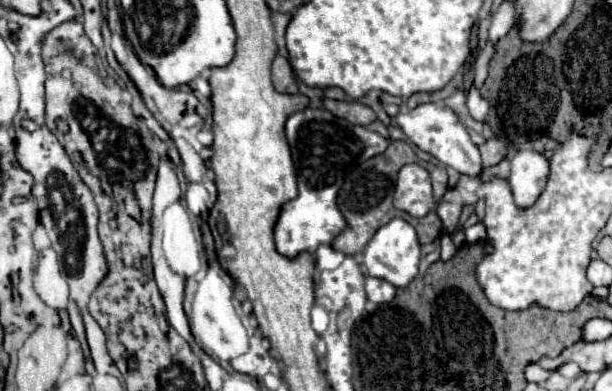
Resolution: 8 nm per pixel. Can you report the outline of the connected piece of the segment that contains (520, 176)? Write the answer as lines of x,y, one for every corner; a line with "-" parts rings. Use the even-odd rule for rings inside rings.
519,151
511,159
511,175
507,179
519,209
529,209
543,193
549,177
549,161
537,151

